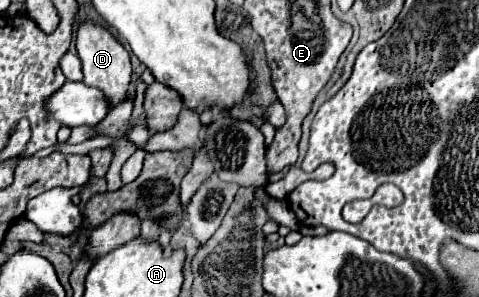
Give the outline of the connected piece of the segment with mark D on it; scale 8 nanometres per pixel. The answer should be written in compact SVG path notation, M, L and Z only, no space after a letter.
M86 22L78 28L78 36L76 36L76 50L78 56L82 60L82 72L84 72L84 84L86 86L94 86L98 90L104 92L110 110L116 108L120 102L126 100L128 94L128 86L130 86L130 78L132 78L132 64L130 64L130 56L126 52L126 48L104 28Z

